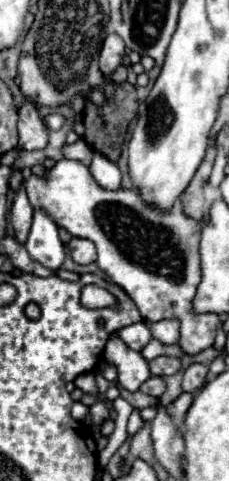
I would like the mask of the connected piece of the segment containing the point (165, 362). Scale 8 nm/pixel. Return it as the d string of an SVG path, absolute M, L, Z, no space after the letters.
M160 355L156 359L150 361L150 369L154 377L164 377L164 375L174 375L178 373L182 367L182 359L180 357L168 357L168 355Z

